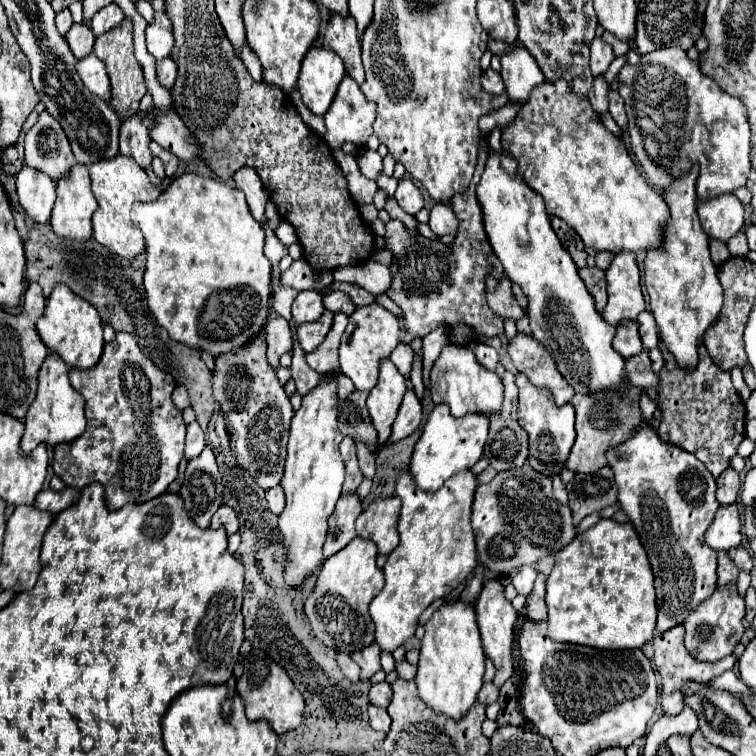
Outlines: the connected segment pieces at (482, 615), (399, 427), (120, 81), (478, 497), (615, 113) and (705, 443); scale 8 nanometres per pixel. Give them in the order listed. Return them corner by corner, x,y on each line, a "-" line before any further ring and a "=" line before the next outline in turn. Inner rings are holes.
488,580
480,592
480,596
474,602
474,610
476,610
476,622
480,628
480,636
482,636
482,648
484,654
488,658
492,658
494,666
496,666
496,676
494,676
494,684
502,686
512,674
514,674
514,664
512,664
512,642
514,642
514,622
518,618
516,610
512,608
510,600
506,600
504,596
504,586
498,580
=
408,390
400,404
398,416
392,424
392,434
388,438
388,444
394,444
394,442
410,436
420,426
420,420
422,420
422,406
420,406
416,394
412,390
=
124,18
116,28
104,32
104,36
96,38
94,44
94,54
106,64
108,76
110,76
110,84
112,84
112,108
116,110
116,114
126,120
128,116
138,112
140,100
146,94
146,84
144,84
144,74
142,74
142,66
134,56
134,44
132,44
132,20
=
528,466
500,472
492,482
478,484
472,504
472,528
480,562
504,574
560,552
576,536
570,508
558,504
552,496
552,480
=
610,90
608,98
610,98
610,114
612,114
612,118
616,120
616,124
622,130
626,130
626,112
624,112
624,102
620,100
620,94
616,90
=
662,344
660,350
666,362
662,372
658,374
660,378
658,400
662,400
660,404
664,414
658,426
660,438
680,446
682,450
692,452
710,470
712,476
720,476
728,468
728,460
736,454
738,444
744,440
746,406
736,394
730,374
720,372
720,368
712,364
702,344
700,344
700,360
692,376
688,376
688,372
684,372
682,368
676,368
676,362
672,360
672,356
668,356
668,352
664,352

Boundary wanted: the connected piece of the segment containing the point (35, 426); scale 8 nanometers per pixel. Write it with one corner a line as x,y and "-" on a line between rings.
50,354
38,372
38,392
34,402
28,408
26,414
26,432
22,436
20,448
24,452
32,452
40,442
46,442
48,446
56,446
60,442
70,442
76,436
80,436
86,428
86,418
84,418
84,396
76,392
68,380
70,366
58,356

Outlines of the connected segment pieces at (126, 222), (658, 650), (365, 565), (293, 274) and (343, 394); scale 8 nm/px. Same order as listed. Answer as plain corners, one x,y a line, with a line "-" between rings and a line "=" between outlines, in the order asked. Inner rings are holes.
116,156
112,160
100,160
96,164
90,164
88,170
92,178
92,190
98,200
98,210
92,216
94,238
116,256
136,258
140,252
144,252
144,236
140,228
132,222
132,216
130,216
132,204
158,200
160,188
156,188
150,182
144,168
140,168
132,158
126,158
126,156
=
676,626
664,634
656,634
652,638
652,646
654,646
654,664
656,664
656,670
660,672
662,676
662,690
660,690
660,702
662,702
662,712
666,716
676,716
682,712
684,704
682,704
682,696
680,696
680,688
682,684
688,680
688,678
716,678
720,676
722,672
730,670
736,662
734,656
726,656
724,660
720,662
700,662
700,660
694,660
686,648
684,648
684,642
682,642
682,636
680,636
680,630
684,630
682,626
=
356,538
338,554
324,560
316,588
306,598
306,616
314,636
334,648
336,652
352,654
374,642
374,628
368,606
374,596
384,588
384,574
376,566
376,544
372,540
=
304,258
300,260
294,260
292,266
282,274
280,278
280,284
282,286
288,286
288,288
294,288
298,292
302,290
314,290
314,292
320,292
324,290
330,282
332,282
332,272
326,270
326,272
316,272
=
338,374
338,398
340,398
340,400
346,400
352,390
356,390
354,384
352,384
344,374

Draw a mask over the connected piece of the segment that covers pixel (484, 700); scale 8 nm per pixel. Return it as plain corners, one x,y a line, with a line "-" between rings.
484,684
482,692
478,694
478,702
484,706
490,706
496,700
498,700
498,688
494,684

